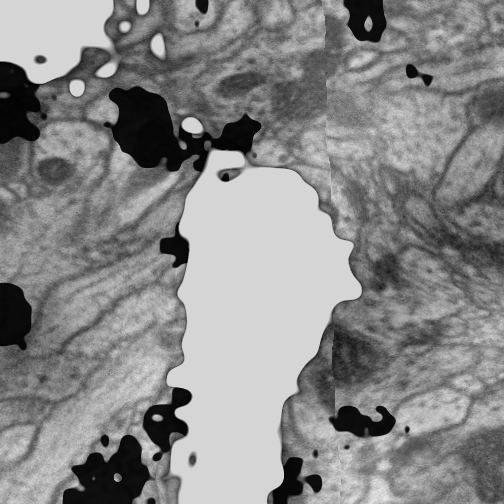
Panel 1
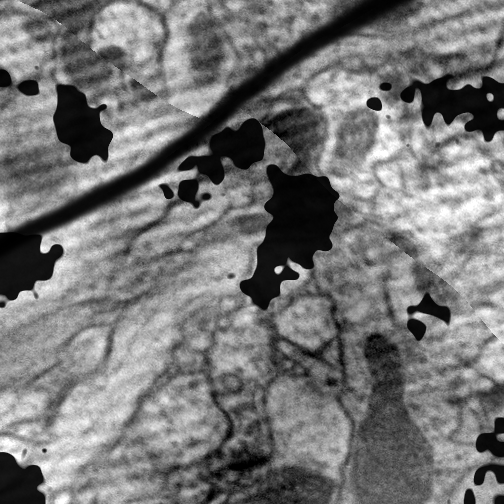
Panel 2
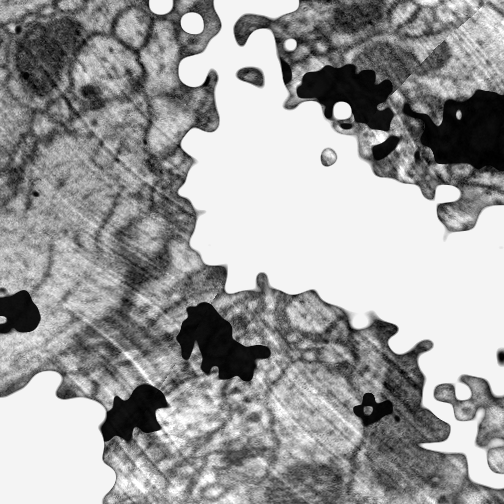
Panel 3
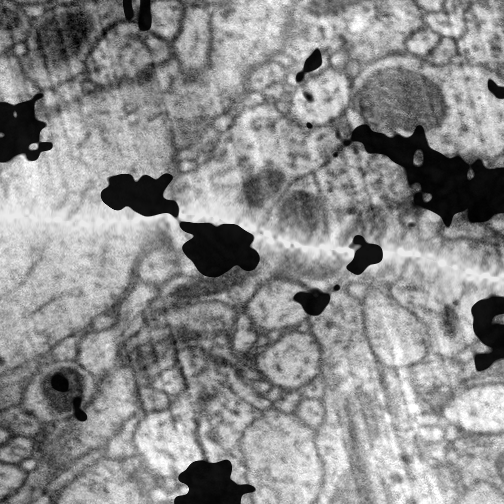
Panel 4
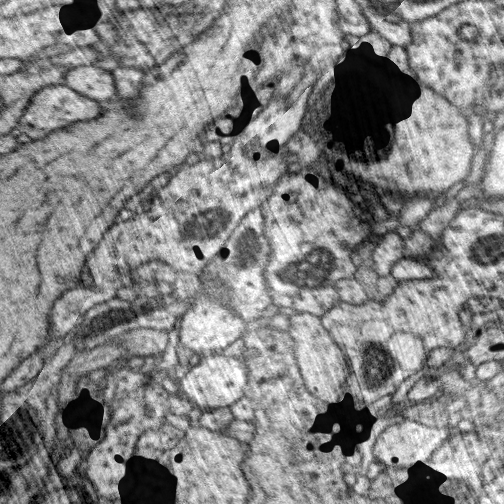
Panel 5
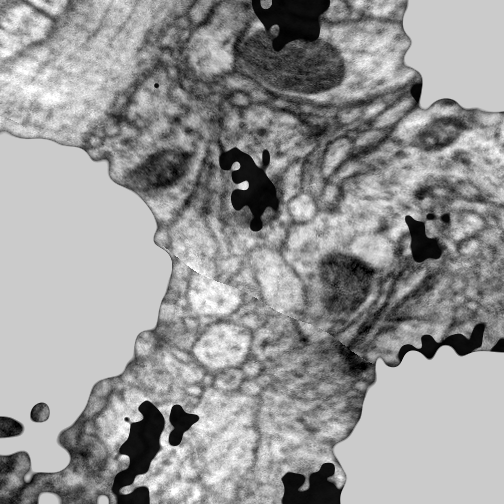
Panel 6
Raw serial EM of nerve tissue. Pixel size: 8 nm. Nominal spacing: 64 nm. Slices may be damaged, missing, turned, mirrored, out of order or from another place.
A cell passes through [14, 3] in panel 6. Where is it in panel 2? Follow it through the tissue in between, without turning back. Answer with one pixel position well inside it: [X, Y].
[127, 39]

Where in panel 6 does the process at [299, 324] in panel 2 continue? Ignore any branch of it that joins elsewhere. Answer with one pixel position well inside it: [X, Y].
[224, 345]

